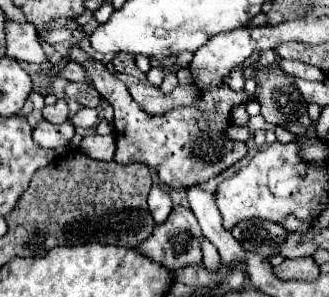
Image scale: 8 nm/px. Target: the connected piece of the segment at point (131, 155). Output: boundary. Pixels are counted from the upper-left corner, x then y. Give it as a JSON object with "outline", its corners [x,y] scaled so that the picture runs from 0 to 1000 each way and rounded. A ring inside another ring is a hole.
{"outline":[[[219,158],[207,192],[219,205],[249,212],[274,266],[292,293],[292,306],[328,333],[347,360],[347,468],[353,468],[353,522],[347,535],[359,549],[407,549],[432,542],[450,562],[468,562],[486,609],[511,623],[517,636],[571,636],[590,623],[608,623],[657,589],[669,589],[681,569],[711,556],[717,542],[742,535],[754,502],[736,475],[699,475],[687,461],[687,434],[705,394],[705,367],[717,354],[742,354],[748,333],[766,330],[742,300],[711,306],[681,273],[663,286],[602,286],[590,279],[602,327],[584,354],[523,367],[498,387],[450,387],[419,360],[419,347],[389,313],[389,293],[377,273],[353,266],[322,239],[322,226],[304,205],[286,205],[237,158]]]}

